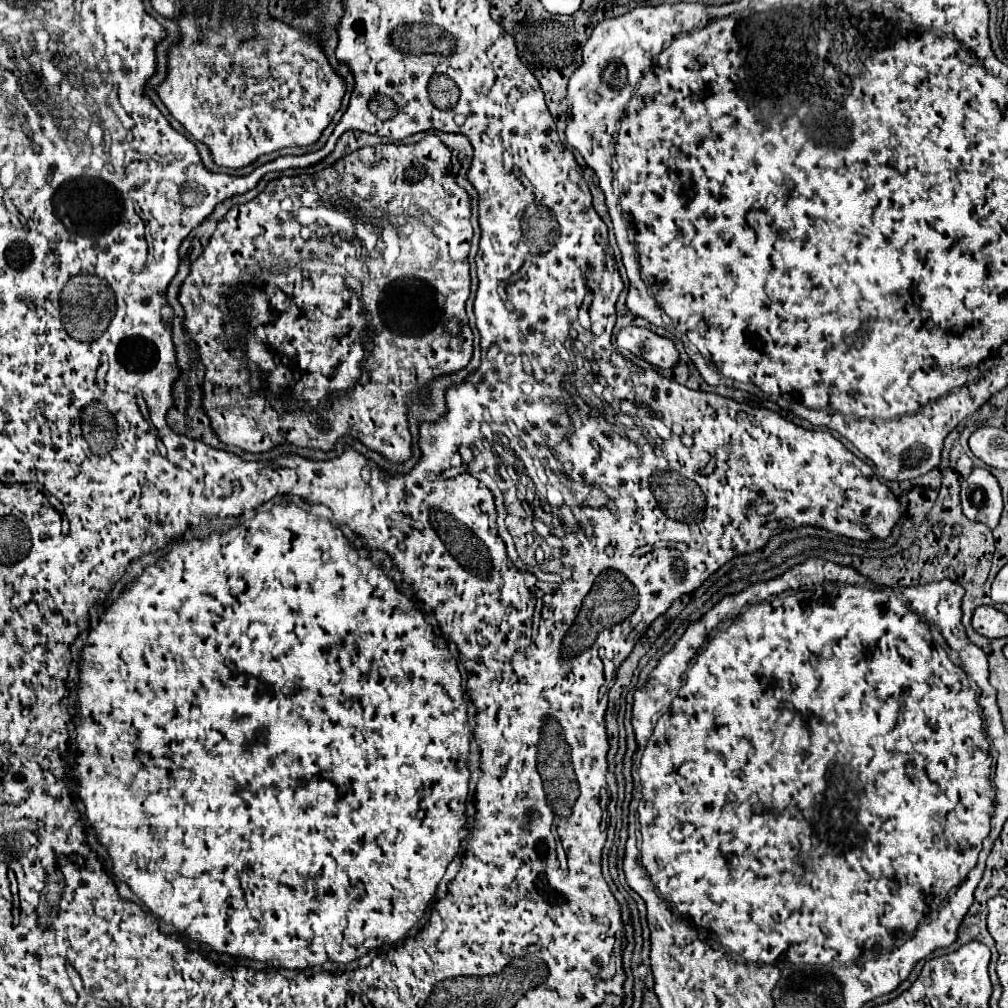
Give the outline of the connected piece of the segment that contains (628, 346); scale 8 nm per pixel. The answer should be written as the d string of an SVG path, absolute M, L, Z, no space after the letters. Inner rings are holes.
M636 326L624 328L618 334L616 344L618 348L632 352L634 356L646 360L648 364L660 370L672 370L680 360L680 354L674 342L654 334L648 328L636 328Z

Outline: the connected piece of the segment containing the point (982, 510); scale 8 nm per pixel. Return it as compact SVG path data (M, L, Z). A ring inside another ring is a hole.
M974 468L968 480L962 482L962 510L968 520L976 520L994 530L1002 516L1002 490L998 480L984 468Z

